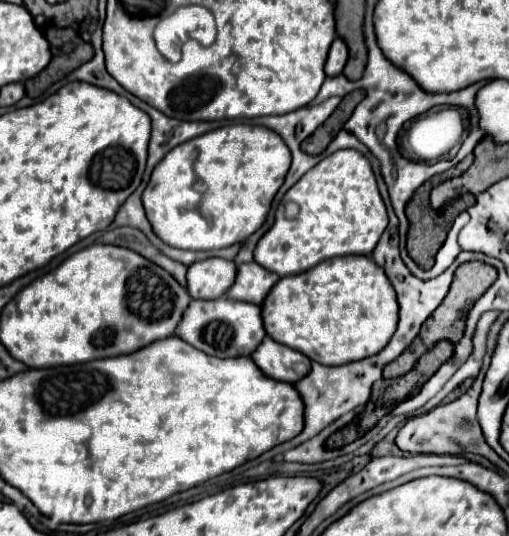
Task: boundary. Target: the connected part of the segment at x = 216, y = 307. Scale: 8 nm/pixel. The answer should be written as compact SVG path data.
M227 298L217 300L191 300L191 306L183 312L183 318L175 332L179 338L195 346L197 350L215 358L239 358L249 356L265 338L261 308L247 302L233 302Z

